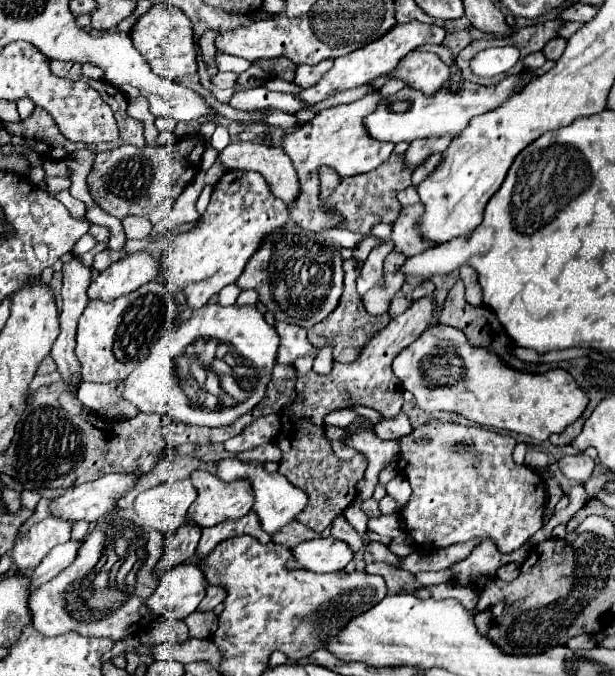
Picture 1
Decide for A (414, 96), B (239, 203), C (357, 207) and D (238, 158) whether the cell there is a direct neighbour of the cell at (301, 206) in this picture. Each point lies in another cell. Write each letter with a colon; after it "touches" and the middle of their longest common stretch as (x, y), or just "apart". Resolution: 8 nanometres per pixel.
A: touches (367, 129)
B: touches (289, 214)
C: touches (340, 176)
D: touches (295, 172)

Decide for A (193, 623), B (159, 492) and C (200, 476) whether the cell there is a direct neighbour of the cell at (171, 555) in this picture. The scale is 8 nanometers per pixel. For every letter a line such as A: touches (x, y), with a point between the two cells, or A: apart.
A: apart
B: touches (177, 529)
C: touches (194, 524)

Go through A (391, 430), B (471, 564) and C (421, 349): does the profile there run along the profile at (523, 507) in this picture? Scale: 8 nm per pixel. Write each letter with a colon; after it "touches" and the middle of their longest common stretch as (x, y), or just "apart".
A: touches (404, 434)
B: touches (499, 549)
C: touches (487, 426)

